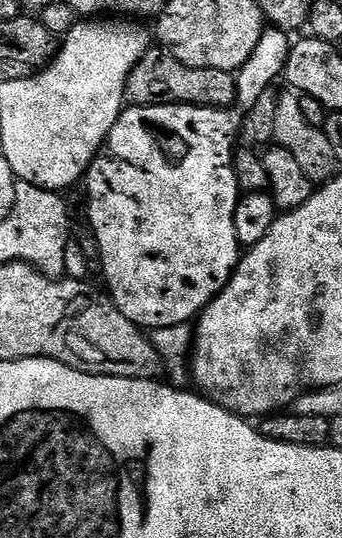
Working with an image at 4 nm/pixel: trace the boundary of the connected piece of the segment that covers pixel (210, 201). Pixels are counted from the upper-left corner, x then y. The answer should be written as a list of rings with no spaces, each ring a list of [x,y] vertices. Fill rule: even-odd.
[[[156,104],[150,108],[126,107],[84,177],[83,185],[85,184],[86,190],[89,191],[87,224],[98,240],[98,248],[101,251],[101,276],[106,284],[104,287],[108,295],[113,297],[115,306],[119,306],[119,310],[127,314],[127,318],[131,318],[131,322],[135,322],[142,330],[179,326],[196,321],[204,308],[224,290],[226,282],[233,276],[237,262],[243,255],[241,244],[235,238],[235,206],[239,199],[239,185],[233,169],[233,153],[238,143],[236,132],[242,131],[243,116],[242,113],[233,111],[229,108],[204,108],[198,104]]]

